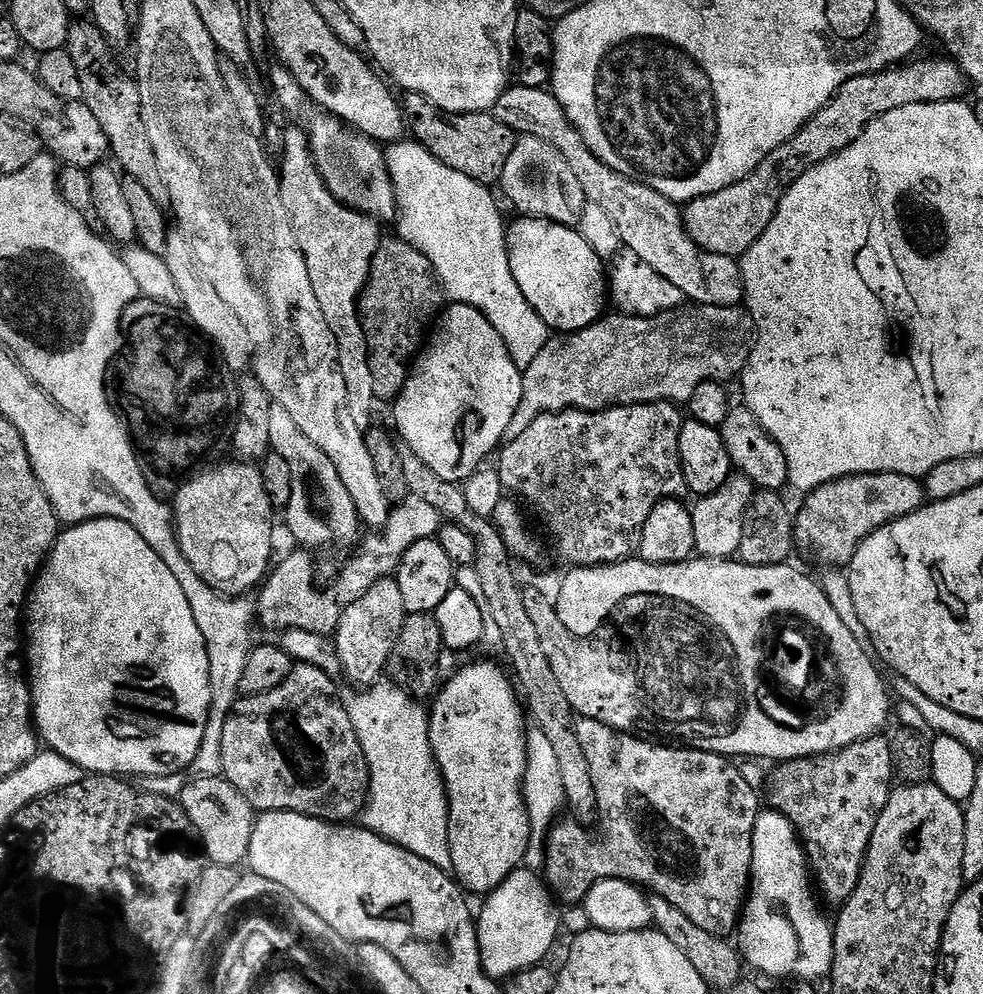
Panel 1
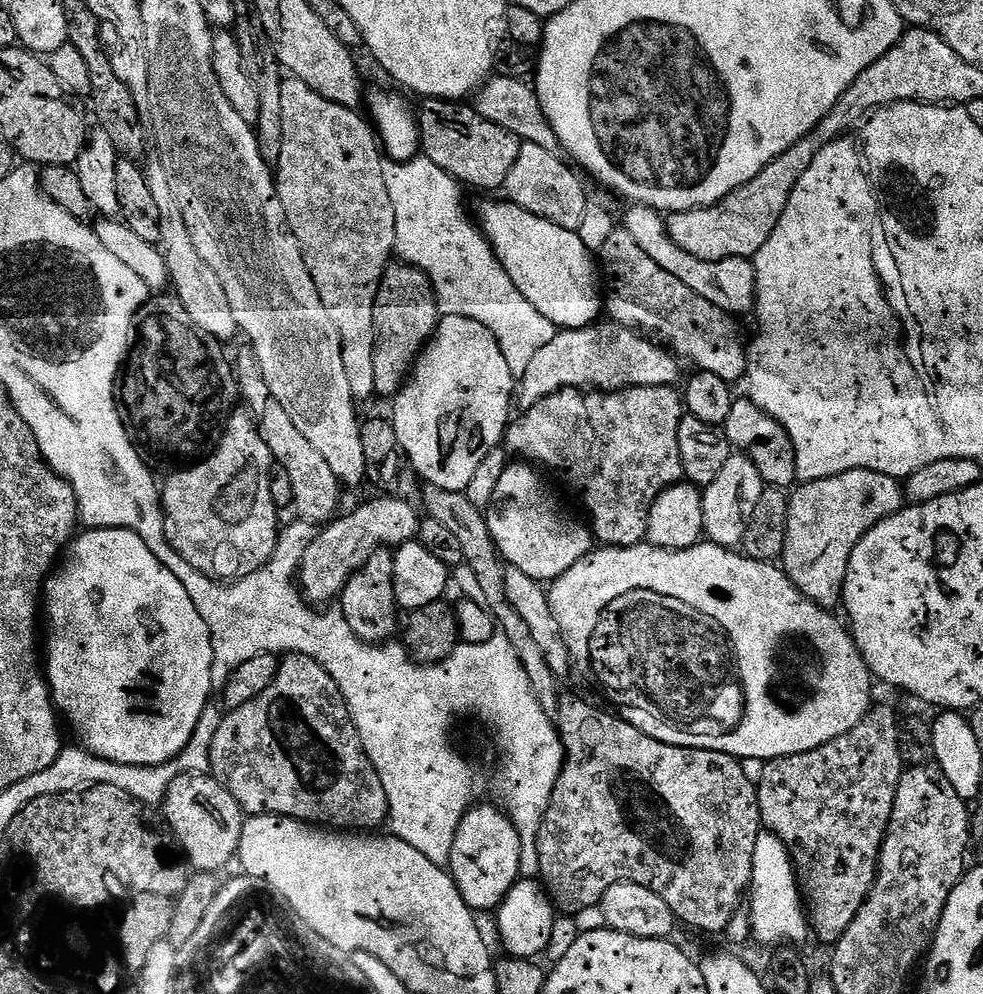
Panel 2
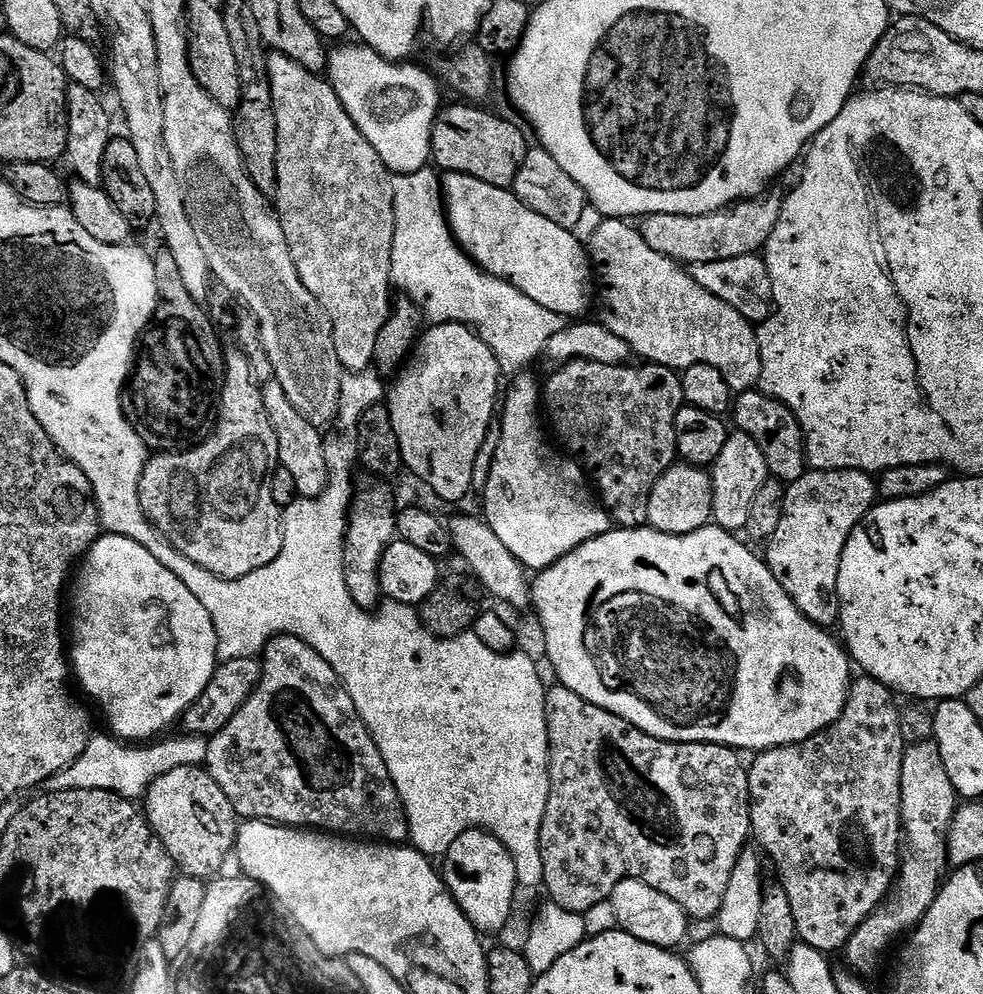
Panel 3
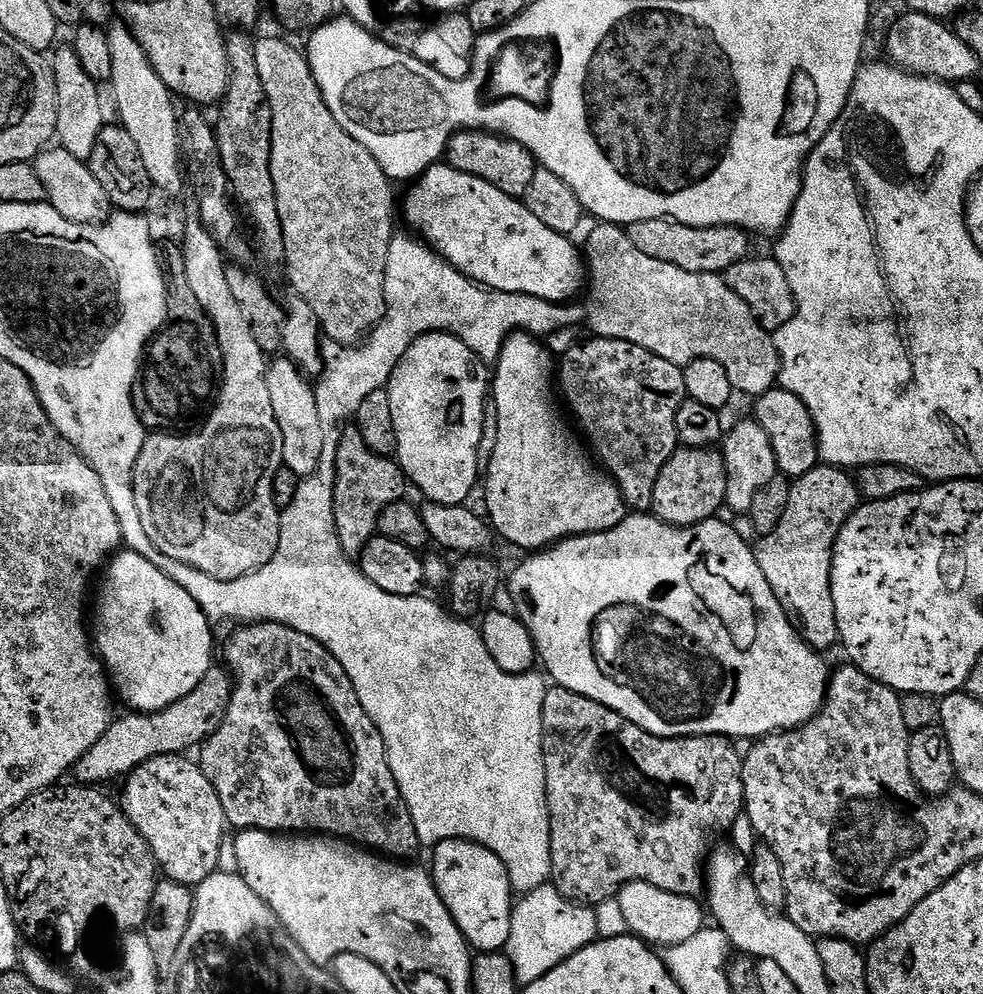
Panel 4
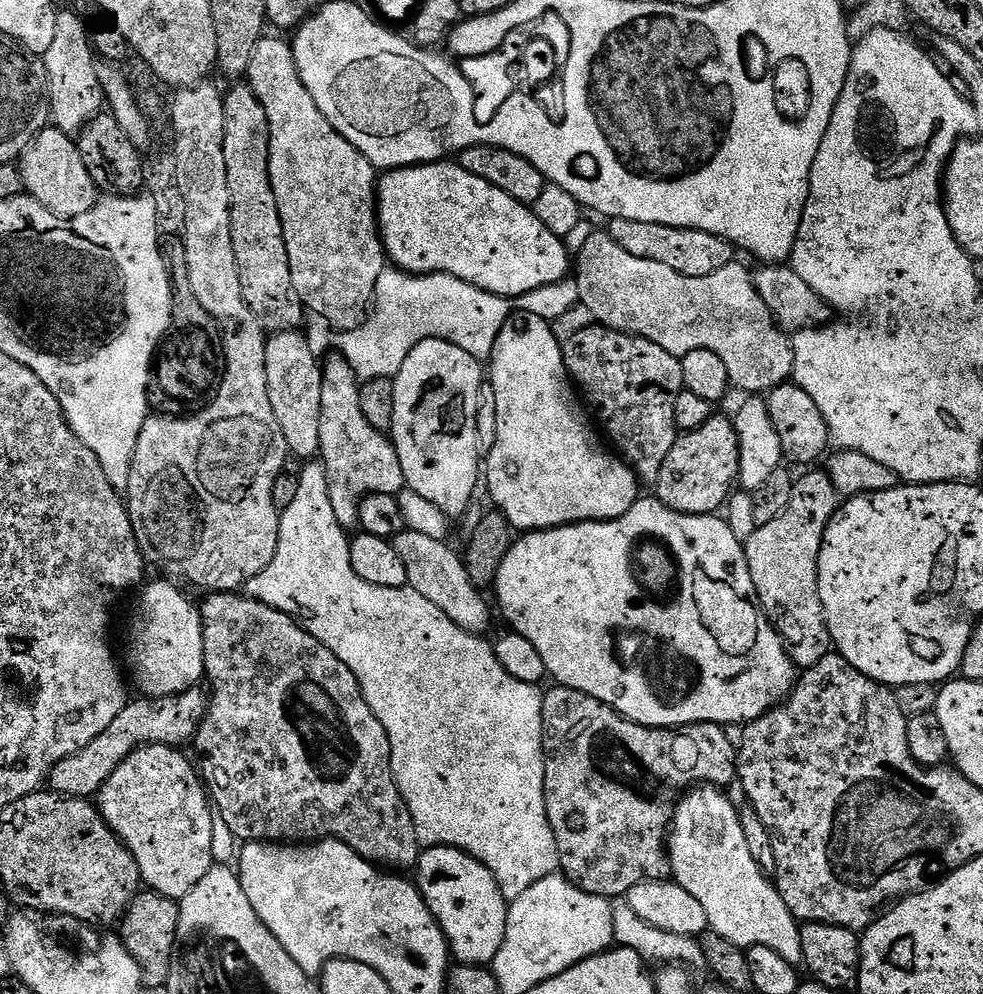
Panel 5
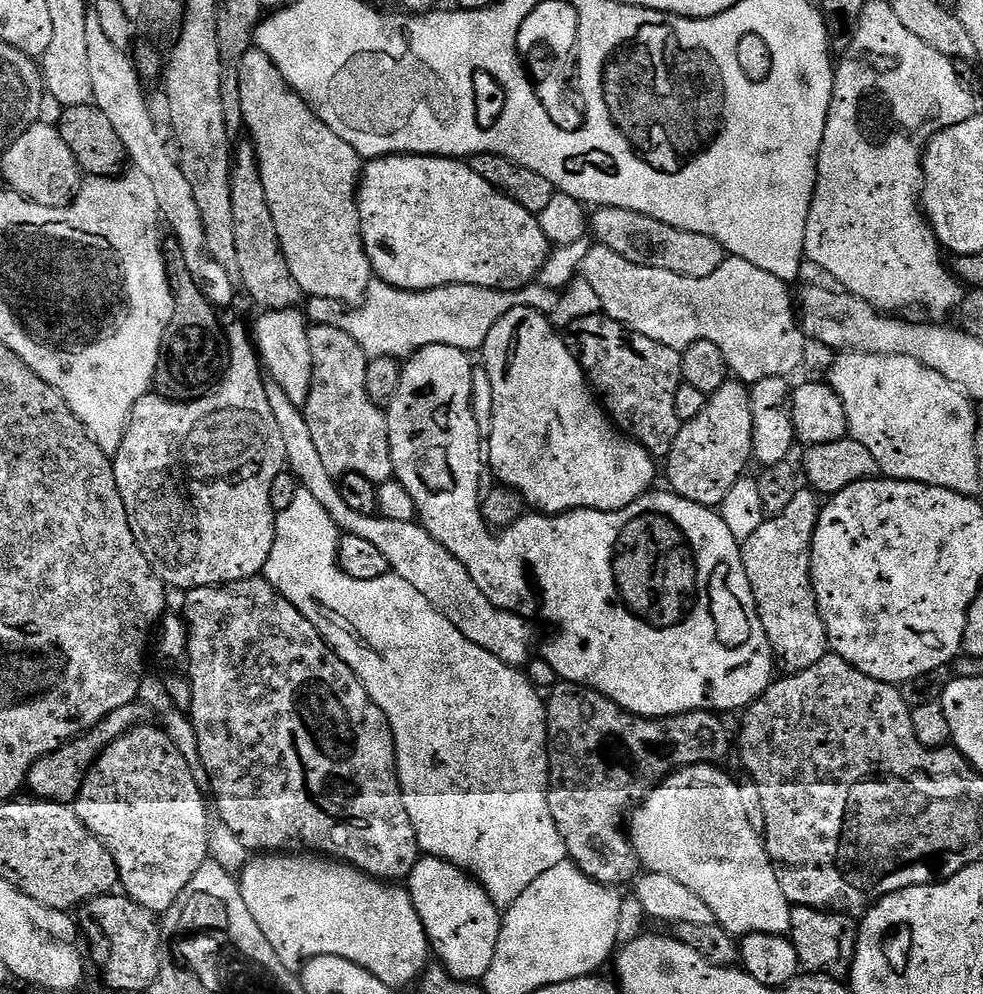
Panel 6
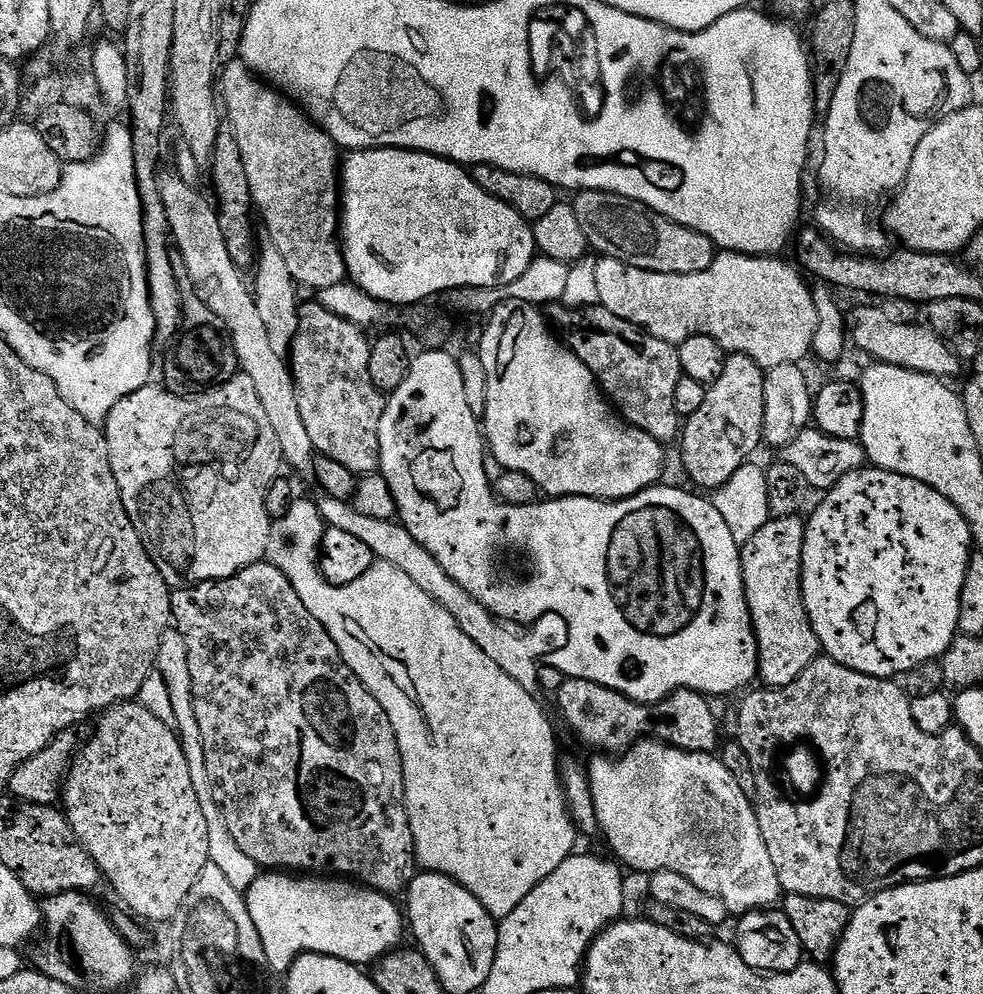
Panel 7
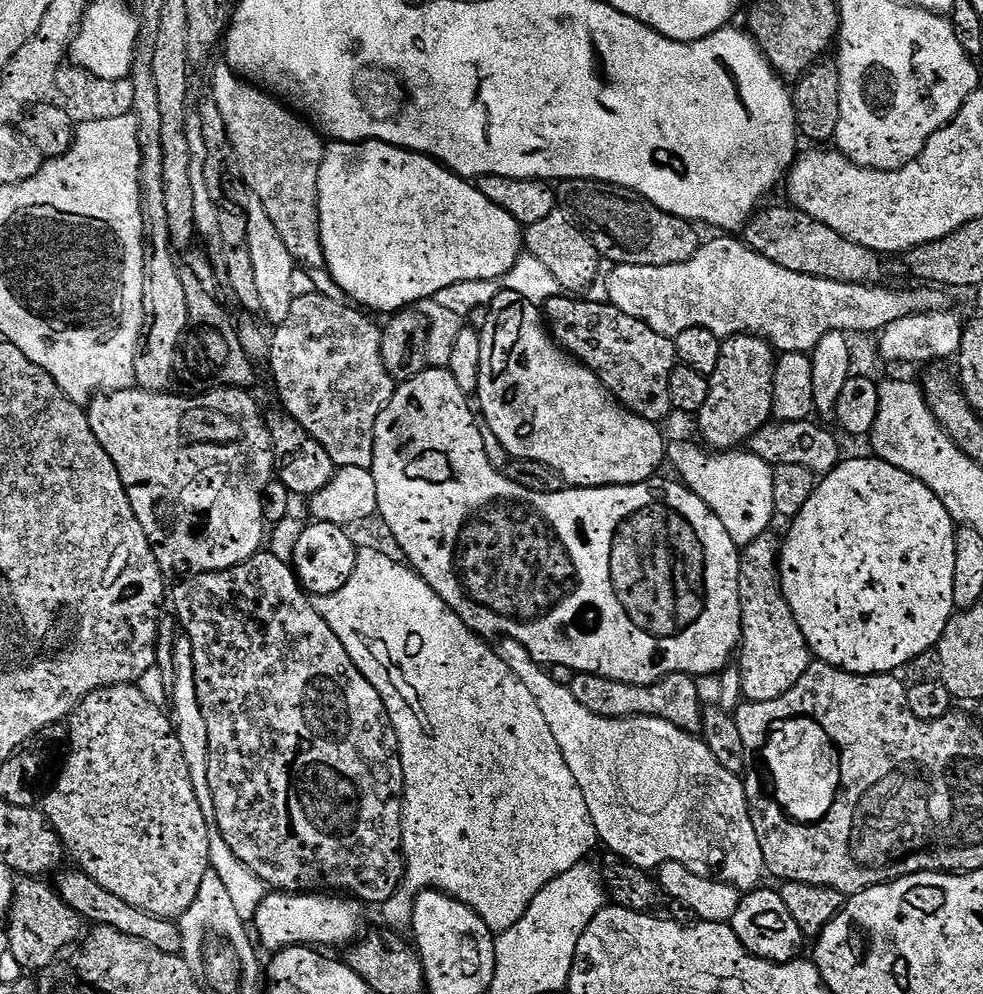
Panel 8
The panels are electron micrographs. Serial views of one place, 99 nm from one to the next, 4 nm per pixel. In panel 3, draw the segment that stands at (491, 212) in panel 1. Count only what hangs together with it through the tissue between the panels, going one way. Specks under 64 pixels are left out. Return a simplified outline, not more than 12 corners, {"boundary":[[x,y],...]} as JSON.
{"boundary":[[431,167],[393,175],[392,282],[429,325],[465,324],[505,377],[565,317],[479,268]]}

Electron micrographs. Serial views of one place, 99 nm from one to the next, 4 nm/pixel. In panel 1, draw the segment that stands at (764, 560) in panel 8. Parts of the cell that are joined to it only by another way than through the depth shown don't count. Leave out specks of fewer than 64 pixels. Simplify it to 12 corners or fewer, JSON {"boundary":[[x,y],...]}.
{"boundary":[[847,476],[807,493],[796,543],[824,566],[926,503],[917,477]]}

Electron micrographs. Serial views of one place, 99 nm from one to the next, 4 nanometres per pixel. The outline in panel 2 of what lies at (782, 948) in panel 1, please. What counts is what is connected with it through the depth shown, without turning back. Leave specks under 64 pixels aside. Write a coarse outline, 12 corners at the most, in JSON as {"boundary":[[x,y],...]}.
{"boundary":[[754,842],[751,939],[801,946],[808,914],[783,842]]}

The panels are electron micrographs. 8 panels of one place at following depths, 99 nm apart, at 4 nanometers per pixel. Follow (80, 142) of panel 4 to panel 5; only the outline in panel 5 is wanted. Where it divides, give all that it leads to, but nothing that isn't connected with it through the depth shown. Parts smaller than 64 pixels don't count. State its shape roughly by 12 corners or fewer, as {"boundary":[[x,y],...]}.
{"boundary":[[57,11],[42,59],[51,123],[75,137],[106,104],[82,17]]}

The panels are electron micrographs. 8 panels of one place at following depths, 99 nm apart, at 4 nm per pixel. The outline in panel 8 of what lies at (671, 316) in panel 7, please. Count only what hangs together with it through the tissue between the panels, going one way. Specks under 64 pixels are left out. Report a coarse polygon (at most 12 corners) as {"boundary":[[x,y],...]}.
{"boundary":[[732,234],[617,264],[607,299],[675,338],[813,353],[949,307],[936,286],[803,276]]}

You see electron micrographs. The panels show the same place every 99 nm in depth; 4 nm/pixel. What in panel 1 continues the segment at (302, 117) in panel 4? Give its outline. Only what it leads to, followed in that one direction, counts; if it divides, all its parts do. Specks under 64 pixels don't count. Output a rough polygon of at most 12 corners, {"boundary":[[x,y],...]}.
{"boundary":[[283,133],[280,193],[362,429],[378,404],[360,298],[381,225]]}

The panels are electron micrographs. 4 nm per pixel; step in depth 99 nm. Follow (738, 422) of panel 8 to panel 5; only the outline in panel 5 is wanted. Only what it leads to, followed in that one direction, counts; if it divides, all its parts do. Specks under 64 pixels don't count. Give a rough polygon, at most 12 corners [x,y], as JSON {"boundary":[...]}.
{"boundary":[[735,423],[677,435],[654,492],[670,510],[725,507],[739,475]]}

